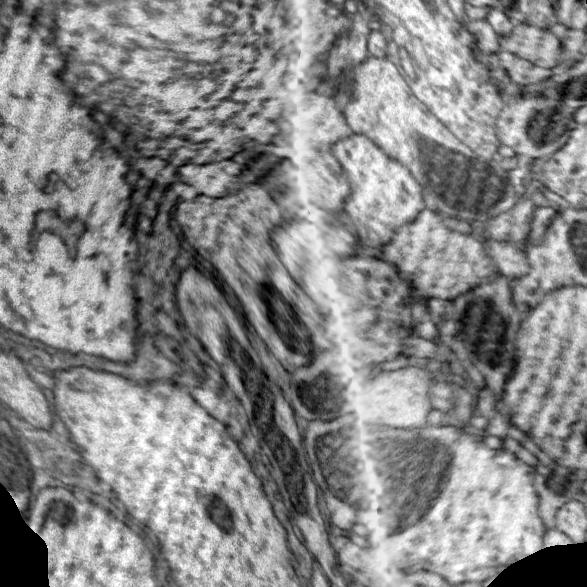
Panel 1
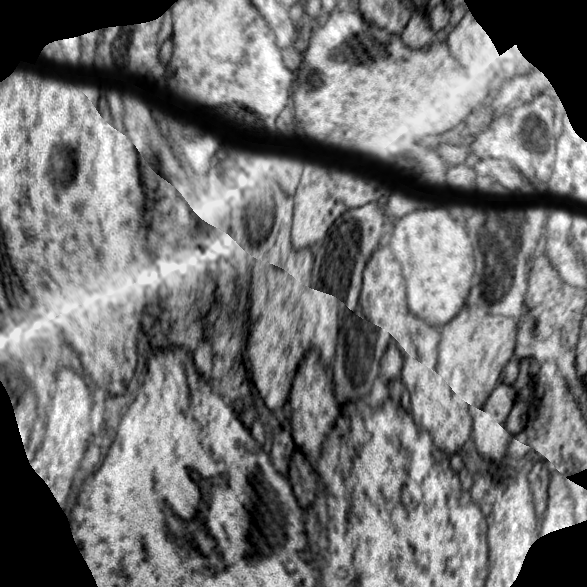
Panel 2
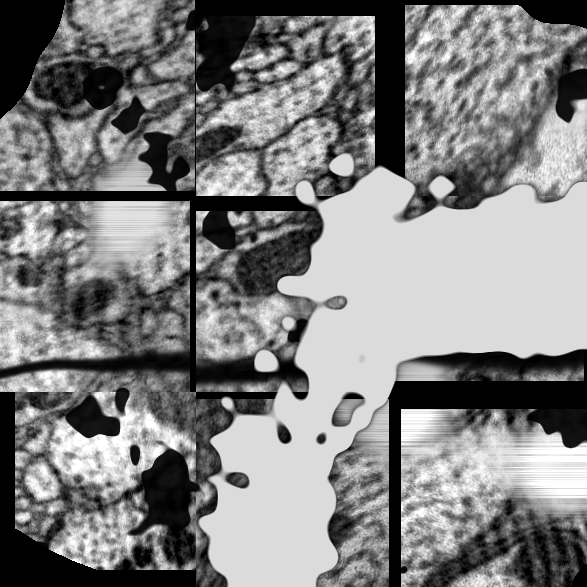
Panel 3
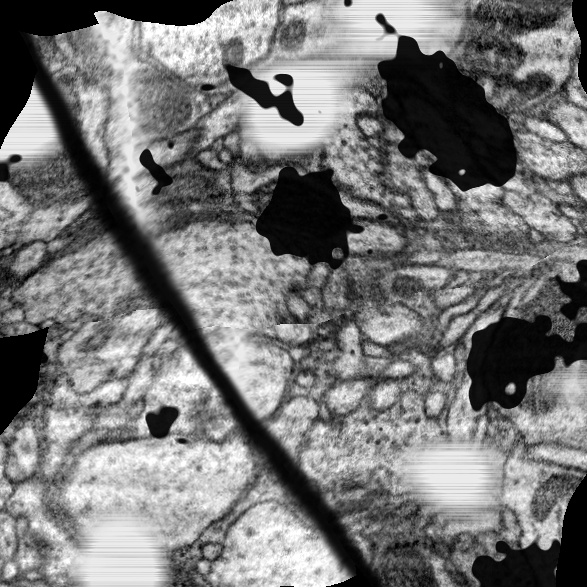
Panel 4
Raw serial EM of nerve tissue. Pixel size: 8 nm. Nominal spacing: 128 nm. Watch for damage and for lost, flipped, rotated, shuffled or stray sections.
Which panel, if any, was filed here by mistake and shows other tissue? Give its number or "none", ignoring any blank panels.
4

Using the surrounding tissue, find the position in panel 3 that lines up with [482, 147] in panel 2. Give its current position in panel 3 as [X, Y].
[35, 265]

